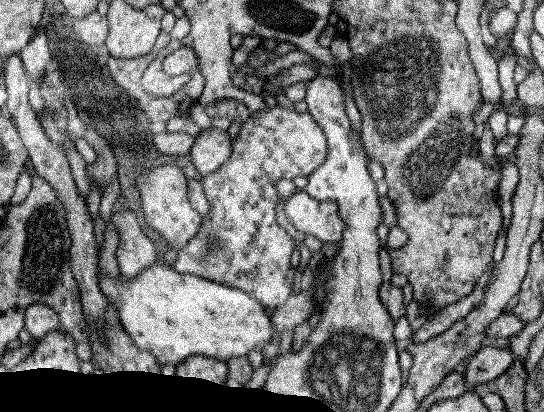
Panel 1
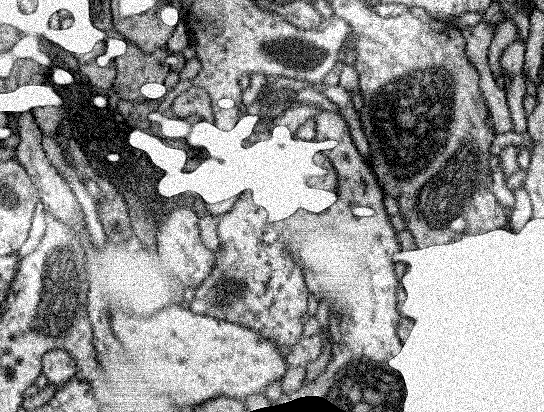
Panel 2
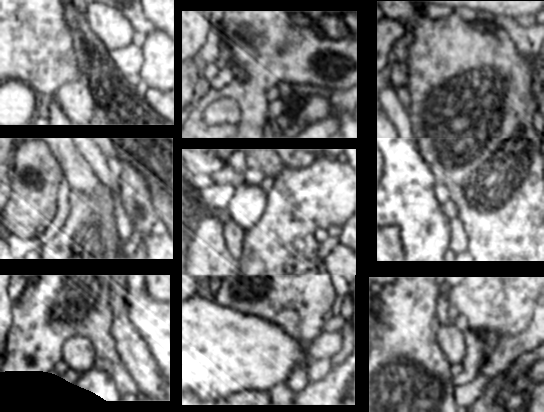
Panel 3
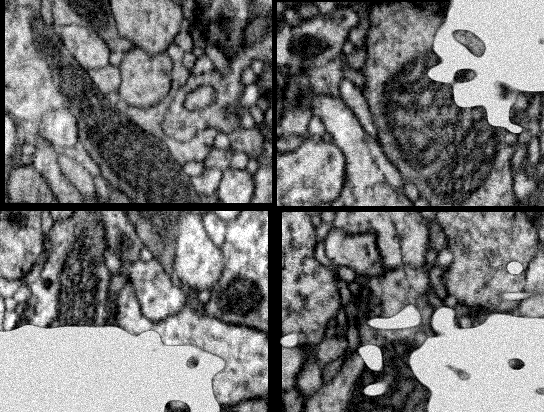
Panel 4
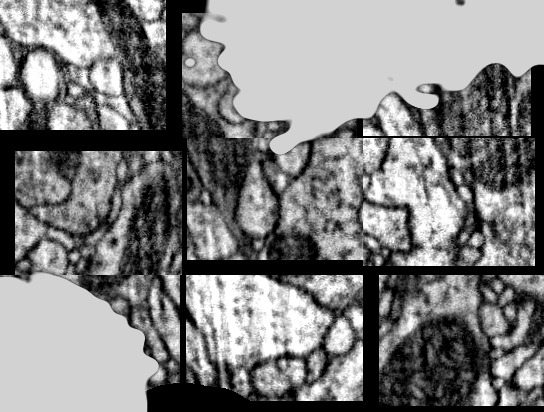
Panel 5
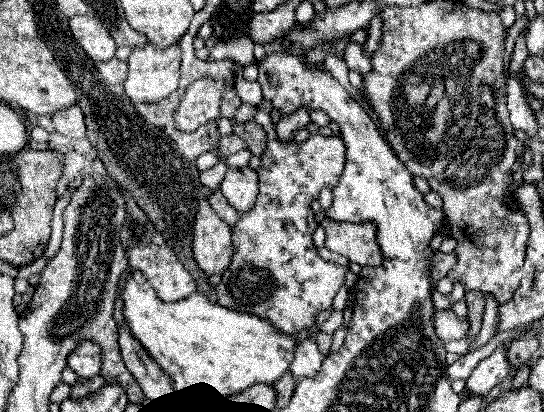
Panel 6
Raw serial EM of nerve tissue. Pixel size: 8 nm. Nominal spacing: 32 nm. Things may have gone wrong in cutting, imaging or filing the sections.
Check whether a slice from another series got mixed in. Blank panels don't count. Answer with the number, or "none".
none

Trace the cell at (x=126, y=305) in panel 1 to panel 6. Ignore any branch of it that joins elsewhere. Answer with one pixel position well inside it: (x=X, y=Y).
(x=212, y=353)

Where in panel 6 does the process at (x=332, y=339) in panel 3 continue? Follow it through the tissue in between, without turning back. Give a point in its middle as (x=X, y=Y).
(x=323, y=341)

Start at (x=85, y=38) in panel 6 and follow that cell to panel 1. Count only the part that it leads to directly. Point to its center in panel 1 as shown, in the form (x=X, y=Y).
(x=78, y=0)

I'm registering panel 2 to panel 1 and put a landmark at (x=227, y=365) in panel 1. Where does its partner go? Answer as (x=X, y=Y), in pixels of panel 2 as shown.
(x=246, y=405)

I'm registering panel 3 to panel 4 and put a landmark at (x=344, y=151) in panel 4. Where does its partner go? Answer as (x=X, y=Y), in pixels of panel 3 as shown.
(x=381, y=147)

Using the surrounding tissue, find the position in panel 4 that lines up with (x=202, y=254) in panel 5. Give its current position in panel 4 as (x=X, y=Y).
(x=151, y=312)

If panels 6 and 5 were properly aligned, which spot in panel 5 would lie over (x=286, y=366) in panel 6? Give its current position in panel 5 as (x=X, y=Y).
(x=319, y=340)

